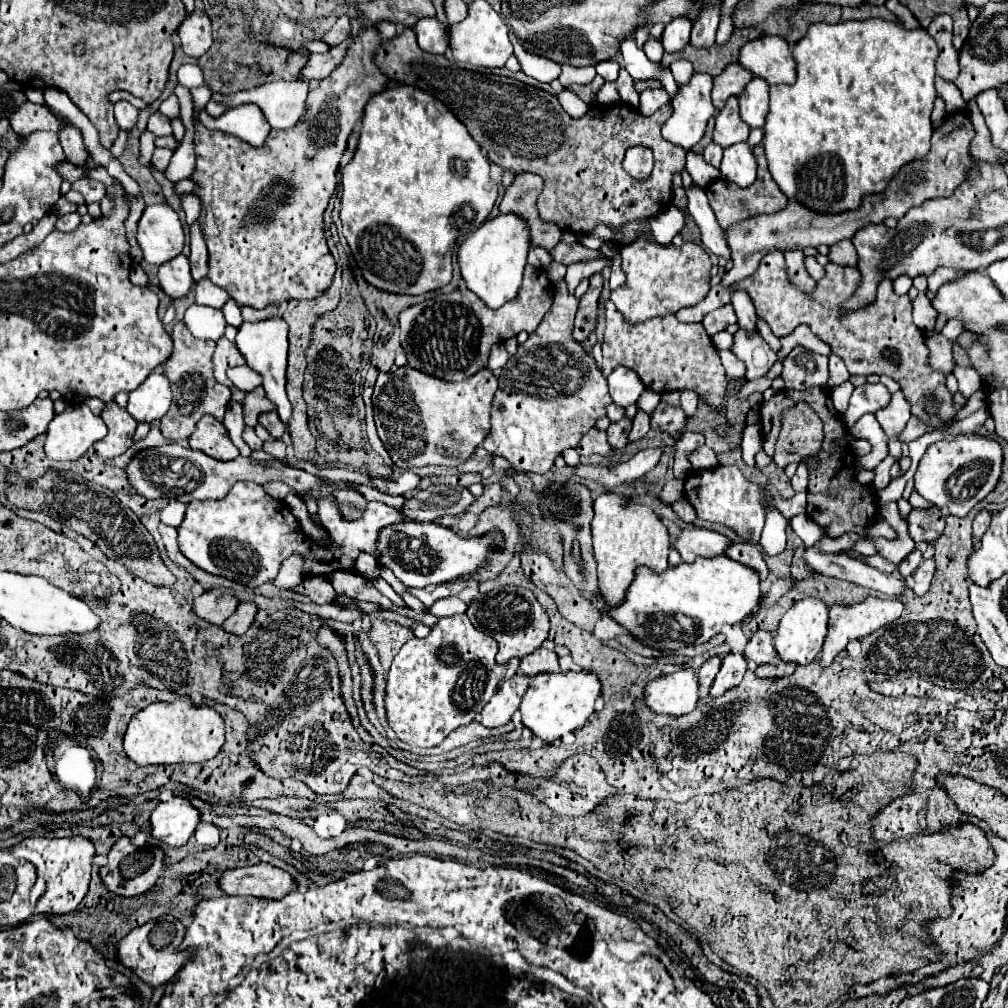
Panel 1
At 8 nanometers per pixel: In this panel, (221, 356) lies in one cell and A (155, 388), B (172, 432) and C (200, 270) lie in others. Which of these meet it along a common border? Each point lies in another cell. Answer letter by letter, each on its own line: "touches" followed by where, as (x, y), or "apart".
A: apart
B: touches (213, 355)
C: apart

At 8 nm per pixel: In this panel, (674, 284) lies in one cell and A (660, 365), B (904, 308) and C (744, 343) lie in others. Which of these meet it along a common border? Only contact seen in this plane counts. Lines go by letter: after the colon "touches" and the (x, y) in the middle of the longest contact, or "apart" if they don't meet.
A: touches (638, 322)
B: touches (695, 303)
C: apart

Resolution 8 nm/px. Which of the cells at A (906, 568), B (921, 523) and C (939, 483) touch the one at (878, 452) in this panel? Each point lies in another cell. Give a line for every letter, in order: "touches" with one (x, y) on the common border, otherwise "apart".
A: apart
B: apart
C: apart

